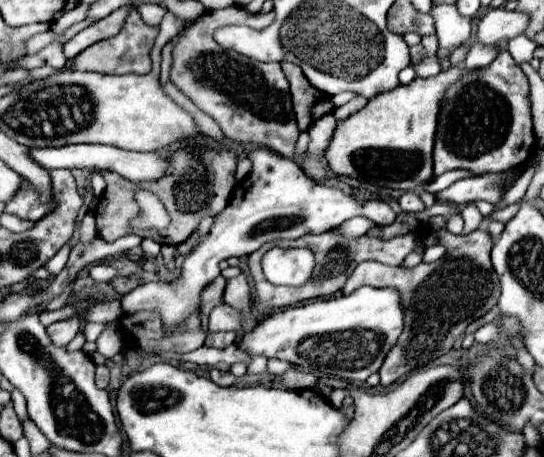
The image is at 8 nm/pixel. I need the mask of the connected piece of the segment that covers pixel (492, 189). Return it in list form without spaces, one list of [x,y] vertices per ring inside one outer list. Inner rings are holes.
[[[509,170],[505,174],[481,174],[481,176],[471,176],[465,180],[457,180],[449,188],[437,192],[435,200],[437,202],[455,202],[455,204],[467,204],[475,200],[485,200],[491,204],[497,204],[499,198],[503,196],[503,188],[499,188],[497,180],[501,176],[515,176],[517,170]]]

